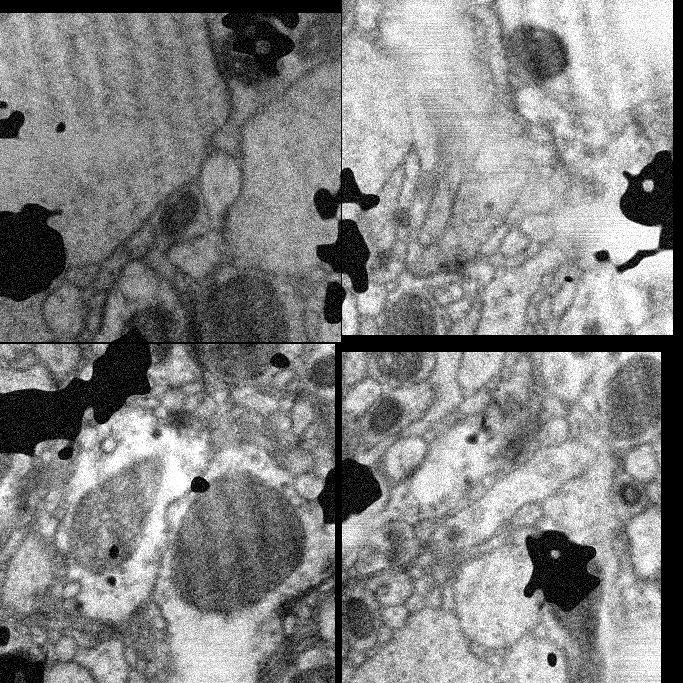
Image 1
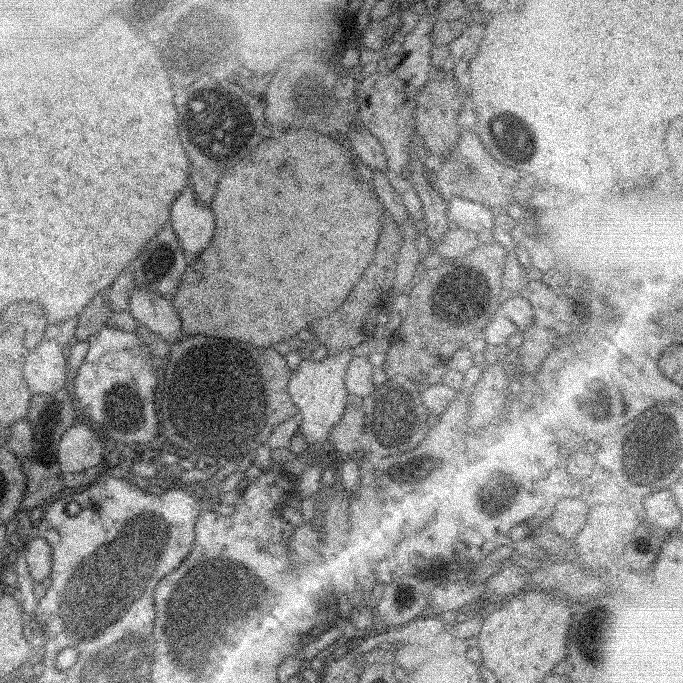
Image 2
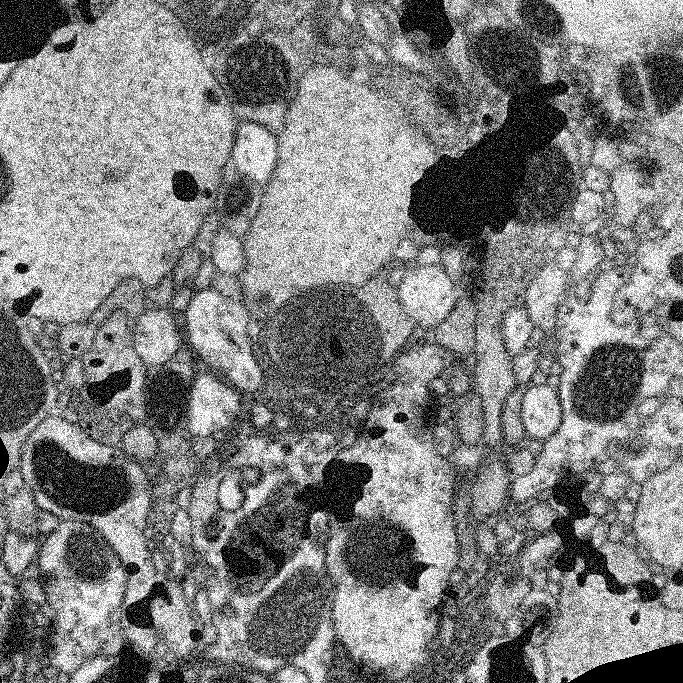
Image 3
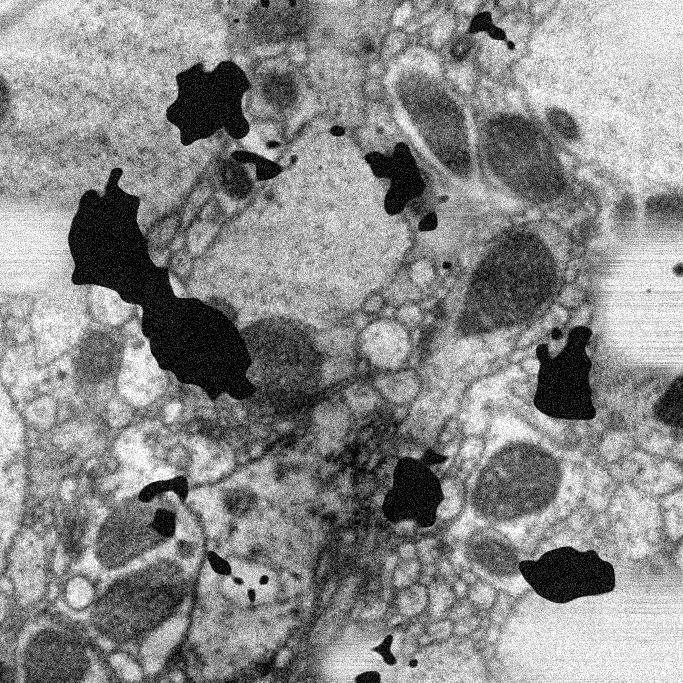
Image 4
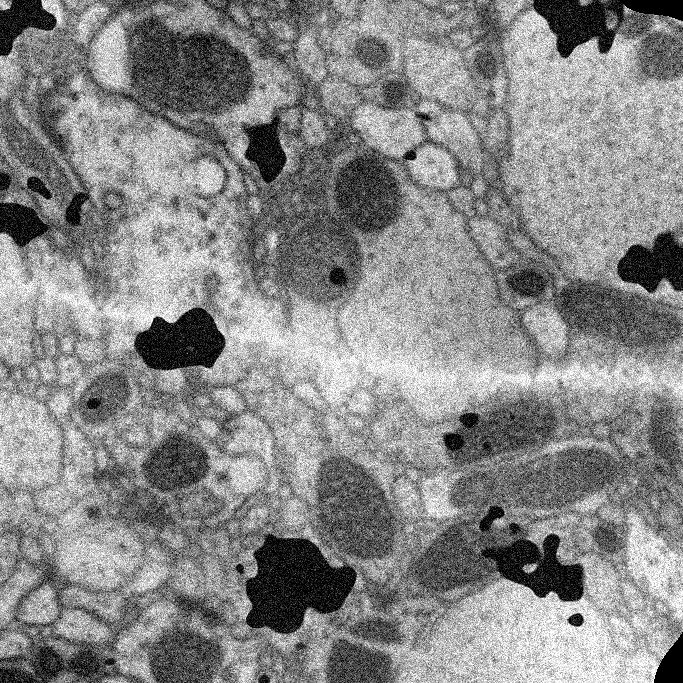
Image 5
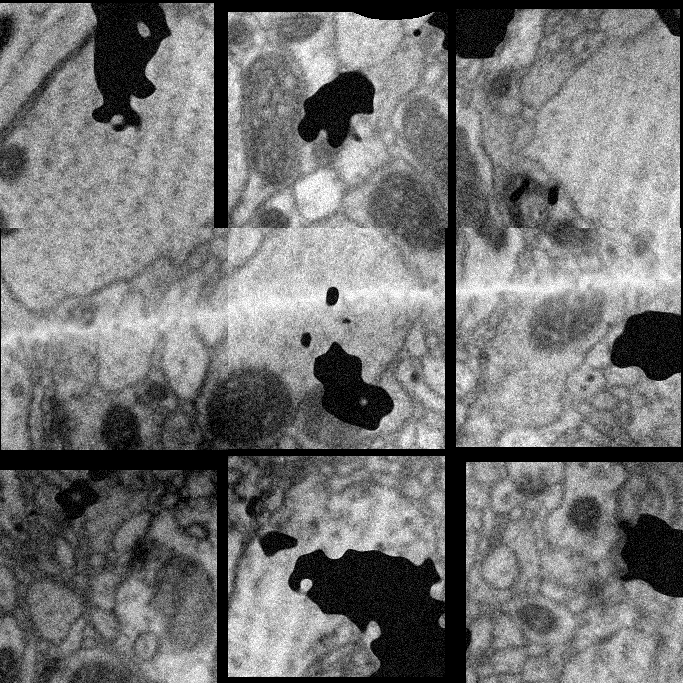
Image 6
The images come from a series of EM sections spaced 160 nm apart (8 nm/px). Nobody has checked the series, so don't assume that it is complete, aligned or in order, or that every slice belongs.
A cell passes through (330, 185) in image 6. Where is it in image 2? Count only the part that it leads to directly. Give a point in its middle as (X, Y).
(193, 223)

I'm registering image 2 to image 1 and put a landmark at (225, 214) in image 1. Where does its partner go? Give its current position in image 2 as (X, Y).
(200, 281)

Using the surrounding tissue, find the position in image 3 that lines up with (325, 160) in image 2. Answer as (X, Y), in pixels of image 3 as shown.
(370, 85)

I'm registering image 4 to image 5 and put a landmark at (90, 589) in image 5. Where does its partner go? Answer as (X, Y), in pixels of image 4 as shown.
(673, 505)

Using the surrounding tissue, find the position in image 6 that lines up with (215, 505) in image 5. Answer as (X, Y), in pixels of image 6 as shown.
(610, 479)

